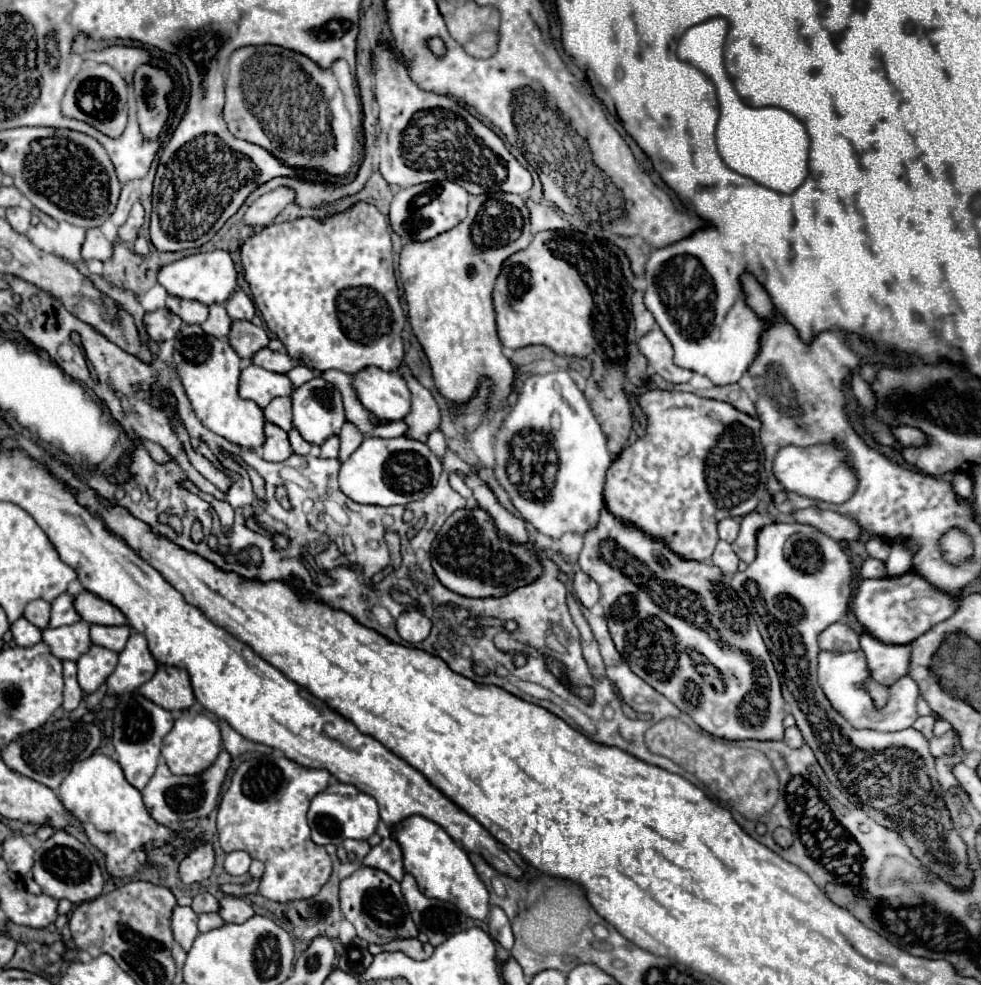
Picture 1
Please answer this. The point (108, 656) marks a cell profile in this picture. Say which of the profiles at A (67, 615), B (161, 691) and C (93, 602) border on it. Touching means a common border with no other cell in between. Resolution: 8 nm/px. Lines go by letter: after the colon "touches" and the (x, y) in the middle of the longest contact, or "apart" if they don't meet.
A: apart
B: apart
C: apart

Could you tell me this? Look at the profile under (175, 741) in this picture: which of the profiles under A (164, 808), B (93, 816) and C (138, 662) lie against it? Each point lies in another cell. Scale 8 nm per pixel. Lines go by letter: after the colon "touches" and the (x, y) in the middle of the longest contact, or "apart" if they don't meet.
A: touches (189, 774)
B: apart
C: apart

